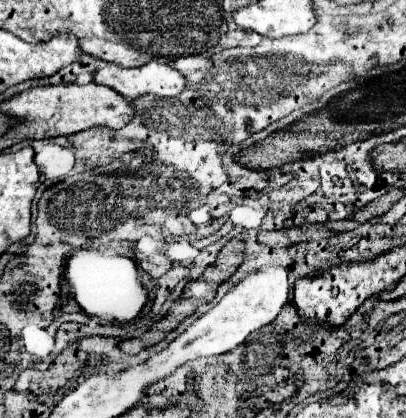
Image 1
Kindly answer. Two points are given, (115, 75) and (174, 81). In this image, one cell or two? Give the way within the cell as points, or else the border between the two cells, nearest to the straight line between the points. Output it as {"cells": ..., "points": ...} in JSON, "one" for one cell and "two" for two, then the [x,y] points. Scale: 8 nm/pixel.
{"cells":"one","points":[[144,76]]}

